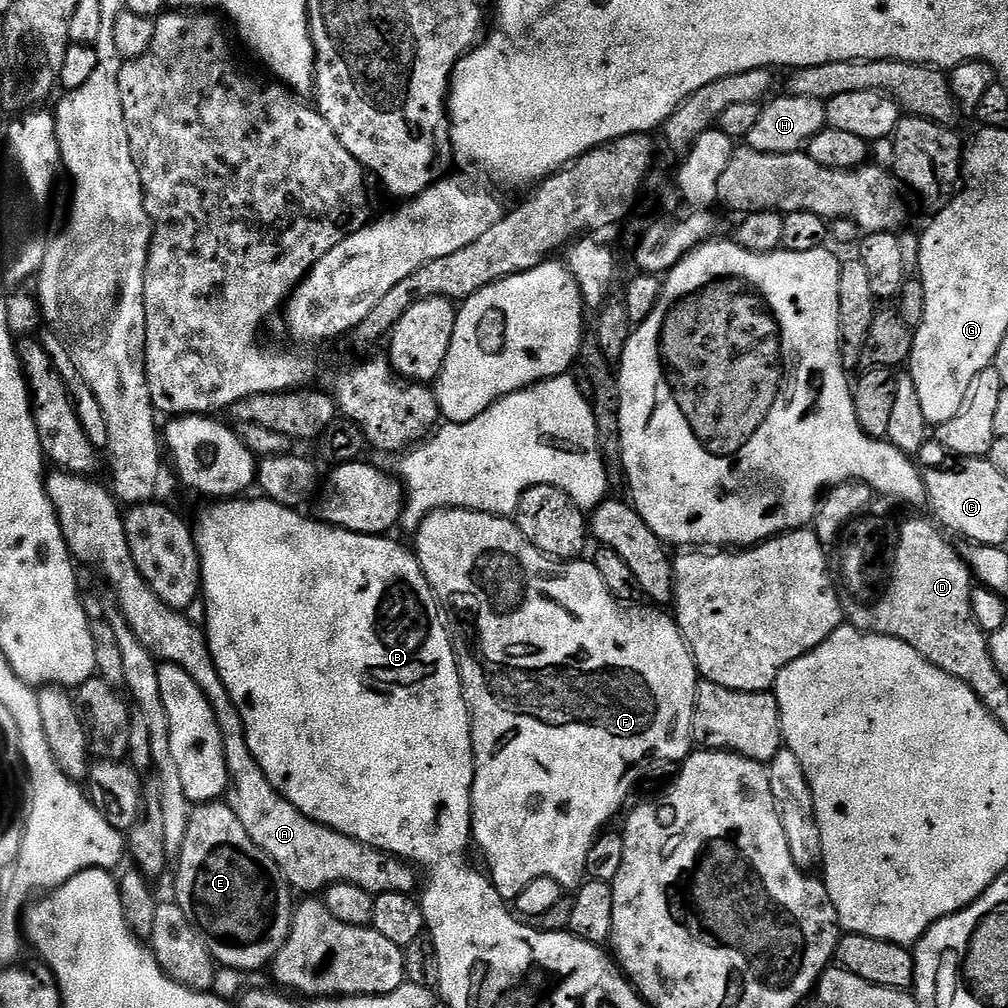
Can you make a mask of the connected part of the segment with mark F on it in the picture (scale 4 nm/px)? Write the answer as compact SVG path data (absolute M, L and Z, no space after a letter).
M440 508L438 511L424 517L419 528L414 533L414 539L416 539L416 545L414 545L416 561L419 562L426 574L426 582L432 587L432 593L436 595L443 615L446 617L447 627L450 629L452 648L456 651L456 664L460 667L460 684L464 688L464 701L468 704L468 712L472 716L472 755L476 770L472 779L472 839L475 847L480 847L484 851L485 858L488 859L489 869L487 868L487 871L490 873L492 885L506 902L515 901L516 896L522 894L522 890L526 890L526 886L530 886L530 882L534 882L534 878L554 878L560 883L561 889L575 890L586 879L588 871L586 858L590 854L590 846L596 841L597 836L600 835L605 825L607 825L604 823L627 802L628 795L632 792L632 787L639 782L640 775L644 772L644 764L664 764L667 760L683 762L688 759L690 753L693 751L698 673L692 652L689 650L687 642L684 641L684 636L680 633L680 628L676 625L675 619L669 613L668 616L664 613L667 611L661 610L656 606L648 606L652 608L637 607L635 609L635 611L637 610L636 616L631 616L628 613L631 611L621 601L613 598L610 590L606 590L606 582L602 582L602 574L598 574L595 563L591 559L554 560L550 556L544 556L534 545L526 542L522 530L518 530L518 526L511 519L502 516L491 516L489 512L471 512L468 508Z

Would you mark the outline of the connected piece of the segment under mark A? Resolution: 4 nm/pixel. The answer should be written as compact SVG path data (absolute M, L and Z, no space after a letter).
M59 470L47 477L48 497L56 511L68 551L81 565L94 564L104 575L105 582L116 595L115 607L126 618L130 630L134 630L134 638L150 650L152 657L157 662L177 664L186 670L186 674L198 682L198 690L206 694L222 734L230 803L234 814L238 814L238 822L242 822L246 834L250 834L250 842L254 842L254 846L258 846L258 850L265 852L278 866L289 888L297 893L304 892L300 894L320 894L332 884L362 886L362 890L375 897L387 892L415 893L418 872L413 865L311 820L285 796L272 789L266 774L262 774L262 766L258 766L254 754L250 754L242 714L238 714L238 706L234 706L230 690L226 690L226 682L222 682L222 674L218 674L218 666L214 666L205 629L189 620L183 611L163 604L158 594L146 586L142 574L138 574L138 566L134 566L124 529L124 516L119 512L121 509L115 495L105 485L104 489L94 483Z

